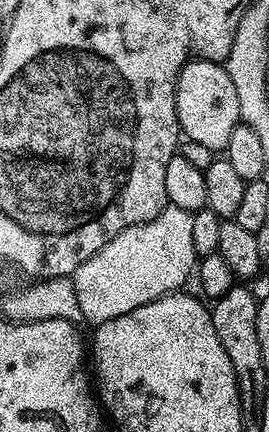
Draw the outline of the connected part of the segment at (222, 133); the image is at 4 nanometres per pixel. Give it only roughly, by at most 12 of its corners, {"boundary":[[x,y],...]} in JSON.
{"boundary":[[190,59],[177,78],[177,125],[221,153],[240,122],[228,70]]}

